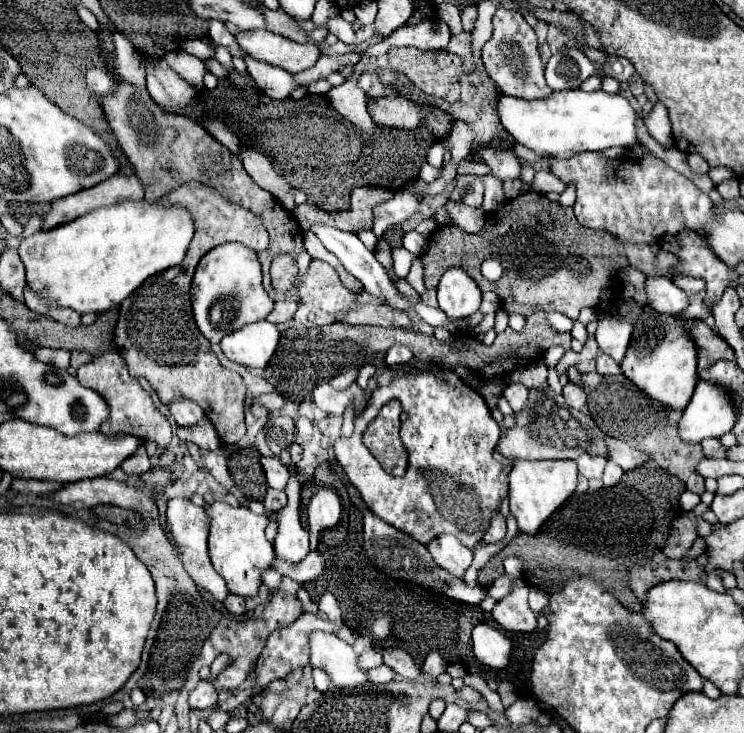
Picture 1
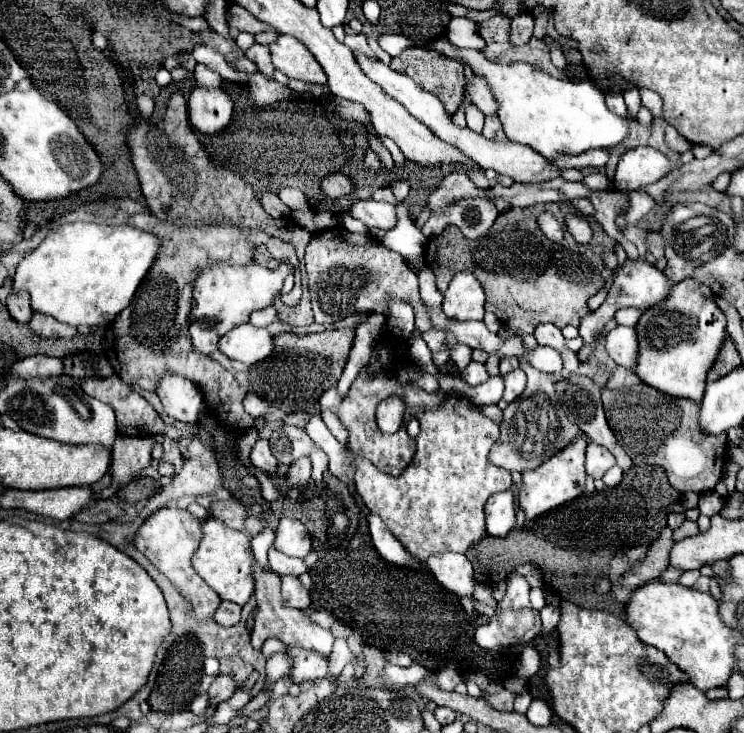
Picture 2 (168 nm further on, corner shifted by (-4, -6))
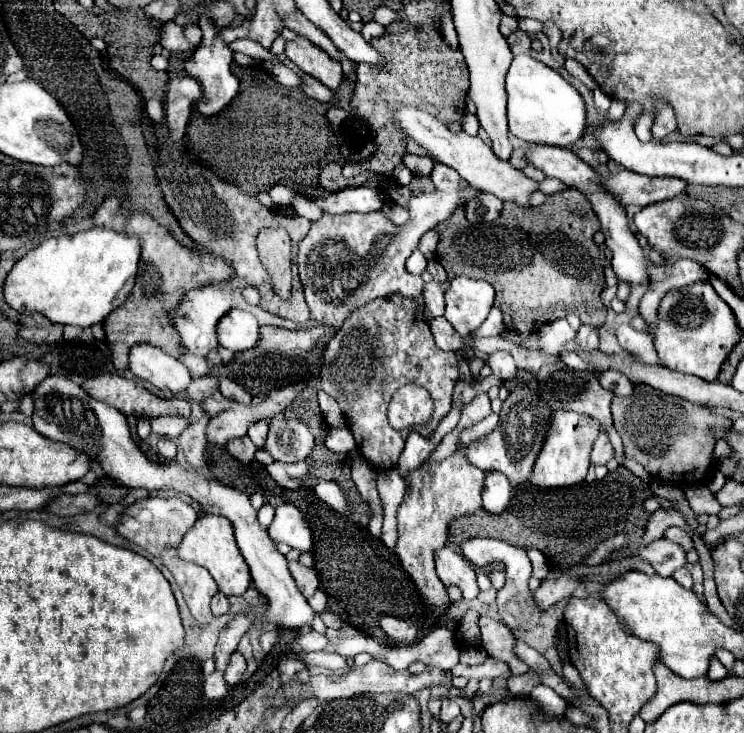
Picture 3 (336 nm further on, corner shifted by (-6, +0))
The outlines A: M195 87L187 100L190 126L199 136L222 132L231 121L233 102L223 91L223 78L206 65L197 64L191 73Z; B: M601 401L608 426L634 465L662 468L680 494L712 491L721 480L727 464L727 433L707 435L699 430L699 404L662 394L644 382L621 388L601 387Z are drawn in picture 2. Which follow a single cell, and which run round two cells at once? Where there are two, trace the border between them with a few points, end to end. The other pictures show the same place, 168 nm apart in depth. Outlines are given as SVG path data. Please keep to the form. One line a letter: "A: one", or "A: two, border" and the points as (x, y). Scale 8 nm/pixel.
A: one
B: one

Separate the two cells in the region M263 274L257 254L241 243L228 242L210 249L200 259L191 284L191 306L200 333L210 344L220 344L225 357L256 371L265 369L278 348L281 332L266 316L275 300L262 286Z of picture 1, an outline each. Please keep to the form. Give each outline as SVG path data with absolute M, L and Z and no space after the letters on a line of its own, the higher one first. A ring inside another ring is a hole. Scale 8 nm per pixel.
M228 242L210 249L200 259L191 284L191 306L194 321L200 333L204 335L210 344L220 344L220 340L229 333L253 324L255 321L266 320L266 316L272 311L275 300L268 296L262 286L263 274L257 254L253 249L248 249L241 243Z
M255 321L223 337L219 346L230 361L263 370L278 348L280 335L277 324Z

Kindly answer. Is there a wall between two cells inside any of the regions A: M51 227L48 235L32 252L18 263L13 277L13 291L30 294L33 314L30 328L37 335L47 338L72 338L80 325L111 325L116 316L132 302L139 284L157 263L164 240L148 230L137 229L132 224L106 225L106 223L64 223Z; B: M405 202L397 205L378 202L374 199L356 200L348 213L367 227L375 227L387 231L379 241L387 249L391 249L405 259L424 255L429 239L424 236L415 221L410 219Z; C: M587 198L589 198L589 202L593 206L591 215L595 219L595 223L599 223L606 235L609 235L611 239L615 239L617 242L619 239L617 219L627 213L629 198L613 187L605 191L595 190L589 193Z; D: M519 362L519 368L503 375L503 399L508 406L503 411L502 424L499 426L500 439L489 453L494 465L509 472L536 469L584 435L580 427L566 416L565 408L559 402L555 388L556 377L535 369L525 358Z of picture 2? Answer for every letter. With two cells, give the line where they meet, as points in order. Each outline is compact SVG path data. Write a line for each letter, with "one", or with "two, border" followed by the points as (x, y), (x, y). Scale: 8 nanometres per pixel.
A: two, border (33, 312), (50, 314), (56, 319), (76, 327)
B: two, border (396, 205), (397, 221), (387, 232)
C: one
D: two, border (519, 367), (526, 375), (526, 385), (520, 396), (508, 404)

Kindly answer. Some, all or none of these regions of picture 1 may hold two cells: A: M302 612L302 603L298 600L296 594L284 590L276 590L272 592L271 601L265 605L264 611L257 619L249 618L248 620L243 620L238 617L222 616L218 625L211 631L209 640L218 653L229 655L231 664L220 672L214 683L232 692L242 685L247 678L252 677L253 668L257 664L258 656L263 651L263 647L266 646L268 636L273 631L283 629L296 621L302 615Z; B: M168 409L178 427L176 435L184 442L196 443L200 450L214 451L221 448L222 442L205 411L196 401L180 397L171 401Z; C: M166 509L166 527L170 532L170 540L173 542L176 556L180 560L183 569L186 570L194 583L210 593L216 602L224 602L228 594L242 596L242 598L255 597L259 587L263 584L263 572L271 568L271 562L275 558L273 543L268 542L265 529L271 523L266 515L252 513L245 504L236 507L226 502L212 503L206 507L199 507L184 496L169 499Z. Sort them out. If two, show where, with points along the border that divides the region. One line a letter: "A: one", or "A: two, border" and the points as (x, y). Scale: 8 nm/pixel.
A: one
B: two, border (205, 416), (190, 426), (178, 426)
C: two, border (206, 507), (205, 512), (209, 520), (207, 555), (211, 566), (223, 578), (229, 593)

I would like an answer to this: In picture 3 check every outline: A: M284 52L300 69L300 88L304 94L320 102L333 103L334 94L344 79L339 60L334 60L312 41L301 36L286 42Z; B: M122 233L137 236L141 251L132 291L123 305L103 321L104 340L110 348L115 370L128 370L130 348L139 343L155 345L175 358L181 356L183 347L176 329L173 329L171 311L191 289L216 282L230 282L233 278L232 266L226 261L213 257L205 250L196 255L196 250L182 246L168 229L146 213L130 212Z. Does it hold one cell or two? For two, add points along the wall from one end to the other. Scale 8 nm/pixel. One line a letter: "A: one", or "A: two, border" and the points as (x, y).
A: two, border (300, 72), (305, 72), (317, 78), (334, 92)
B: one

